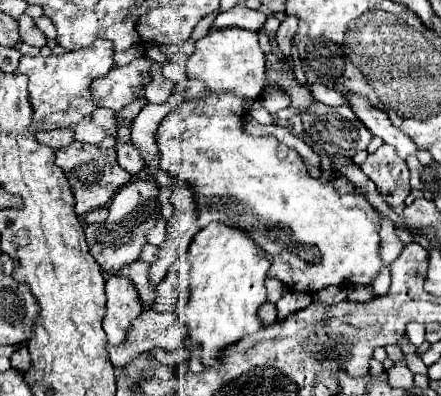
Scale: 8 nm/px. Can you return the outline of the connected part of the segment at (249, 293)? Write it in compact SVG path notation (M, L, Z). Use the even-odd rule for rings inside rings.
M208 224L194 236L188 248L188 260L190 296L186 304L176 304L176 316L188 326L192 344L200 346L200 362L206 368L218 366L222 352L228 346L262 328L258 312L266 302L264 280L270 260L254 242L250 242L250 238L246 238L246 234L222 224Z

